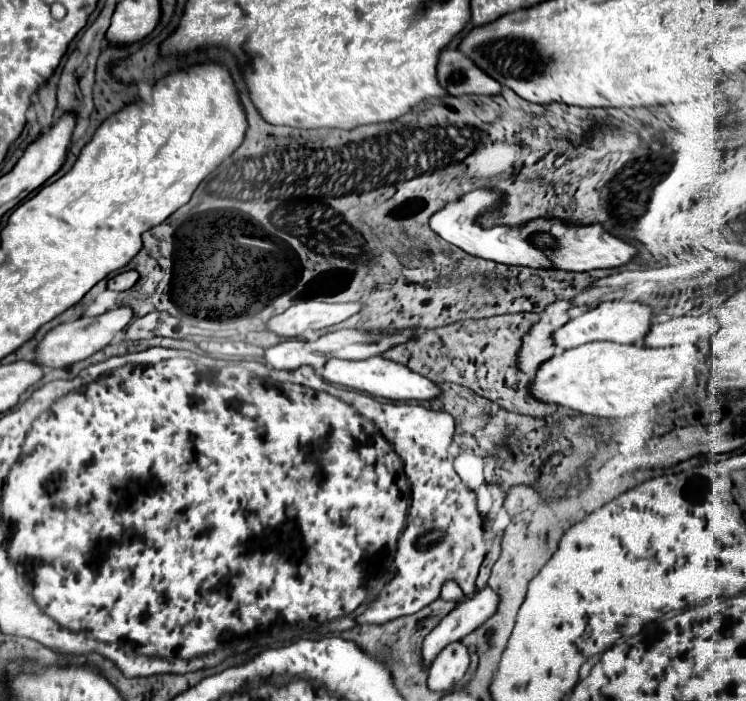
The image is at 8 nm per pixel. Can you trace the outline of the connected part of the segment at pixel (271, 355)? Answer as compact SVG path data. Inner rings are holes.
M406 327L406 329L374 329L374 331L360 331L360 329L340 329L334 333L326 333L318 337L316 341L284 341L278 343L270 349L266 349L266 361L274 369L298 369L302 365L312 365L314 369L322 369L328 359L368 359L374 355L384 355L388 349L398 347L402 343L408 343L418 335L416 327Z

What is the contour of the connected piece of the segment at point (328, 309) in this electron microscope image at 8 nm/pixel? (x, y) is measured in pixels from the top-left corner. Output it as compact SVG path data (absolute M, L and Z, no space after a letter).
M298 301L282 315L270 319L268 329L284 335L284 337L300 337L308 329L324 329L336 323L346 321L348 317L356 315L360 305L356 303L318 303L318 301Z

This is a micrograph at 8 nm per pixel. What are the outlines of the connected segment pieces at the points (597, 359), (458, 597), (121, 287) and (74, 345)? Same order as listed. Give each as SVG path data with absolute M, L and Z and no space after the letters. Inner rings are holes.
M596 341L554 355L542 363L530 381L528 391L536 401L570 407L584 415L628 417L638 413L644 405L656 405L668 399L682 385L700 381L706 371L708 361L698 349L686 353L680 347L646 349L640 345Z
M446 583L444 585L444 589L442 589L442 595L440 595L444 601L454 601L454 603L462 603L464 601L464 595L462 595L462 591L460 591L460 587L454 583Z
M124 271L124 273L118 273L118 275L114 275L110 281L108 281L108 289L110 291L116 291L116 293L120 293L120 291L128 291L136 281L138 281L138 271Z
M118 307L114 311L106 311L106 313L98 315L98 317L86 317L86 319L76 319L72 323L58 325L52 331L48 331L44 335L44 339L36 345L32 361L38 363L42 369L70 367L72 363L78 363L80 359L88 359L96 351L100 351L106 345L110 345L114 335L118 331L122 331L128 325L130 319L132 319L132 311L128 307Z

